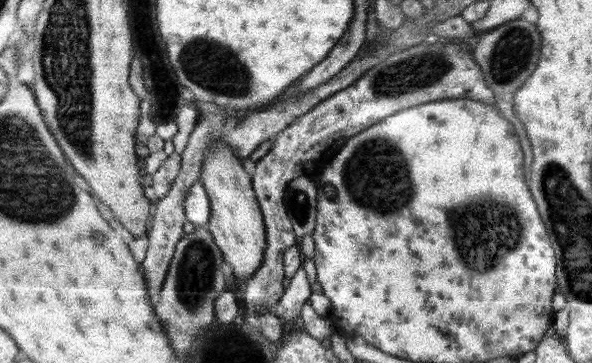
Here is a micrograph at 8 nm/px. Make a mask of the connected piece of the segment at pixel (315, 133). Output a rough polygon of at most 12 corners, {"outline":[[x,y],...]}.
{"outline":[[465,42],[390,54],[276,134],[250,165],[263,263],[249,320],[284,296],[287,185],[349,138],[426,102],[497,105]]}

